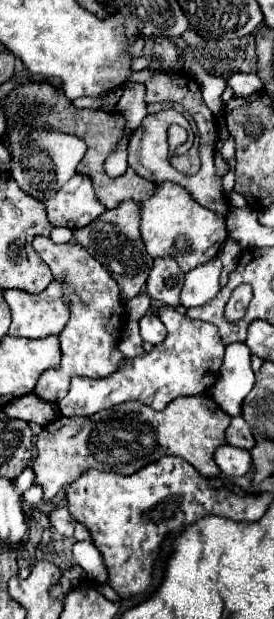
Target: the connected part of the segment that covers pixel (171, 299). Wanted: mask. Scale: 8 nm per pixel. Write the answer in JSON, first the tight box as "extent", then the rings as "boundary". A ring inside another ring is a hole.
{"extent":[146,258,184,308],"boundary":[[[156,258],[148,274],[146,290],[148,296],[170,308],[180,306],[180,290],[184,284],[184,272],[178,268],[178,262],[170,258]]]}

